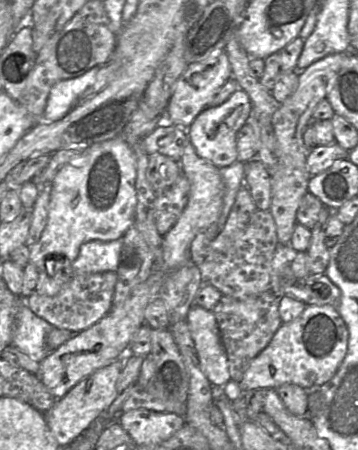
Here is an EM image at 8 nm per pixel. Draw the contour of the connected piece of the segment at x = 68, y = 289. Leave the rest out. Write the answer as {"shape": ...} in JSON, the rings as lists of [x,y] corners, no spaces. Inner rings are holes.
{"shape":[[[115,271],[73,274],[57,295],[46,296],[34,292],[26,298],[26,303],[35,315],[52,326],[79,333],[93,326],[110,312],[117,278]]]}

